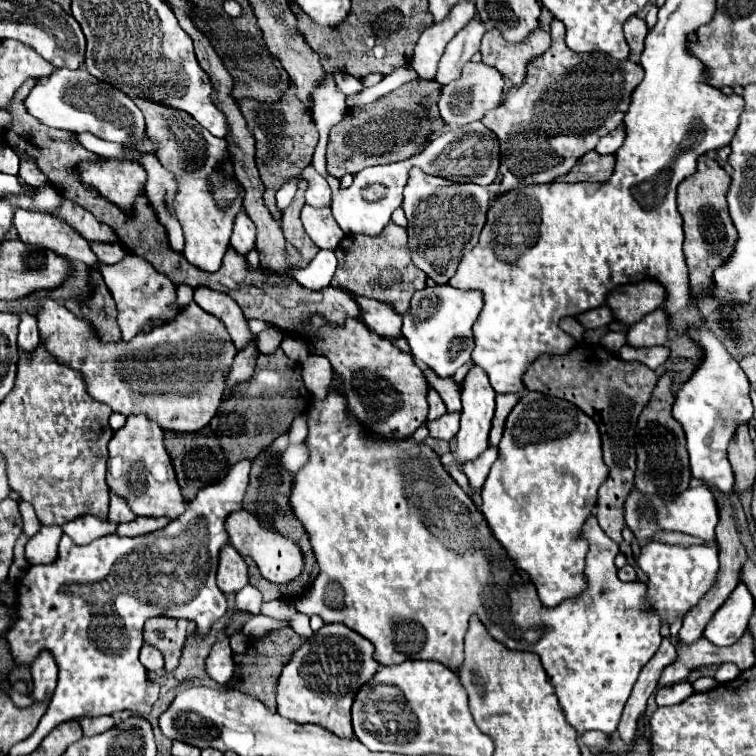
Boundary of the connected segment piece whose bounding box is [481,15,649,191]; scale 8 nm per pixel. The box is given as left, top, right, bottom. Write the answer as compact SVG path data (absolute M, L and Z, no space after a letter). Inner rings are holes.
M629 17L625 23L625 39L631 47L629 59L625 61L613 61L613 59L597 59L597 55L581 55L571 51L565 45L565 25L559 19L553 19L551 23L551 39L553 47L541 57L535 59L529 65L527 79L521 87L511 87L505 101L489 111L481 121L487 129L491 129L499 143L501 143L501 173L503 181L499 191L513 189L517 185L531 185L531 183L549 183L561 175L567 175L577 161L591 149L595 149L597 141L605 137L609 131L623 125L623 117L629 109L633 89L643 79L643 67L641 67L641 51L643 41L647 35L647 23L641 17Z

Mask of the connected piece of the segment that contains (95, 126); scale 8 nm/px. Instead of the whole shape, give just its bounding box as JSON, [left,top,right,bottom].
[25,69,145,143]

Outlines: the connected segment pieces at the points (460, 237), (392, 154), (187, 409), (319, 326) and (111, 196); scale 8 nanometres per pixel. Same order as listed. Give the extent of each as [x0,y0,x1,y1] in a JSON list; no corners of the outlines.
[[403,169,489,283],[327,79,445,179],[37,299,237,433],[309,319,429,437],[77,159,145,213]]

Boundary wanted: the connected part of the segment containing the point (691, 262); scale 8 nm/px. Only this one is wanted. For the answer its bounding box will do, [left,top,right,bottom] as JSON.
[677,155,739,303]

